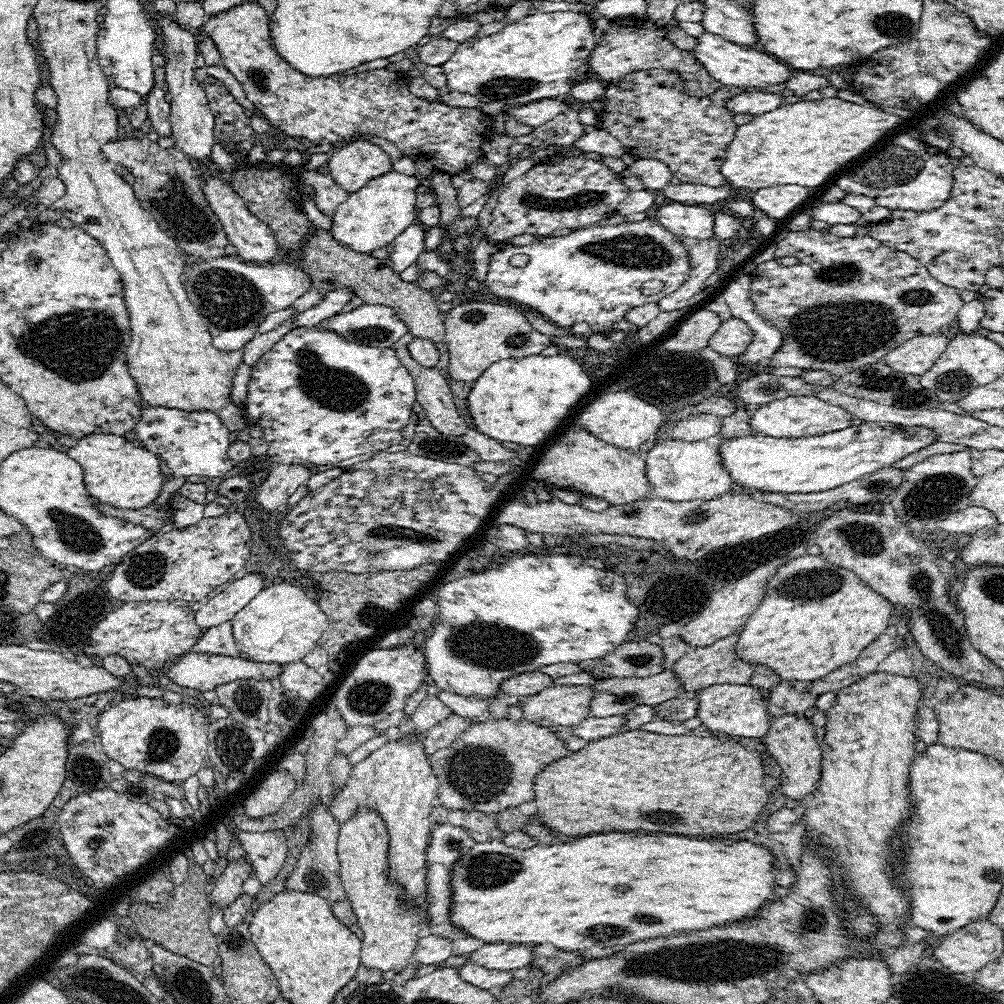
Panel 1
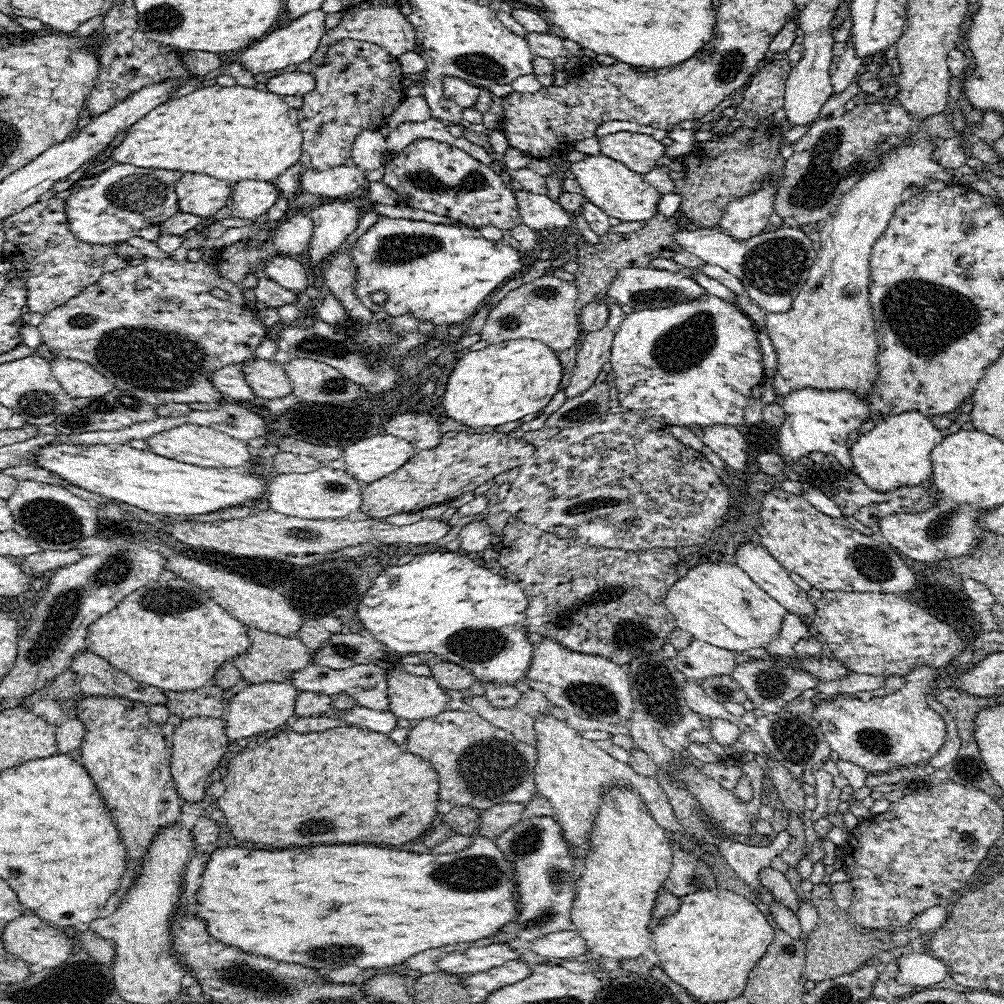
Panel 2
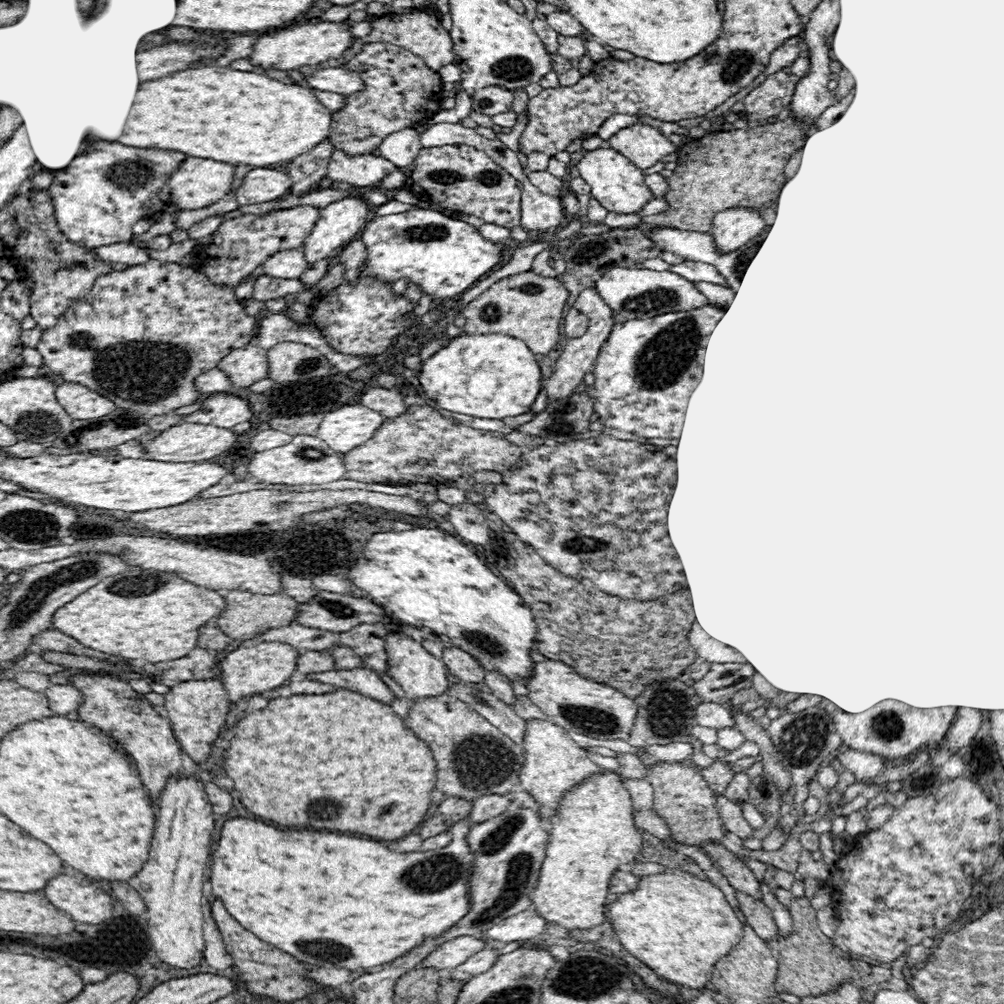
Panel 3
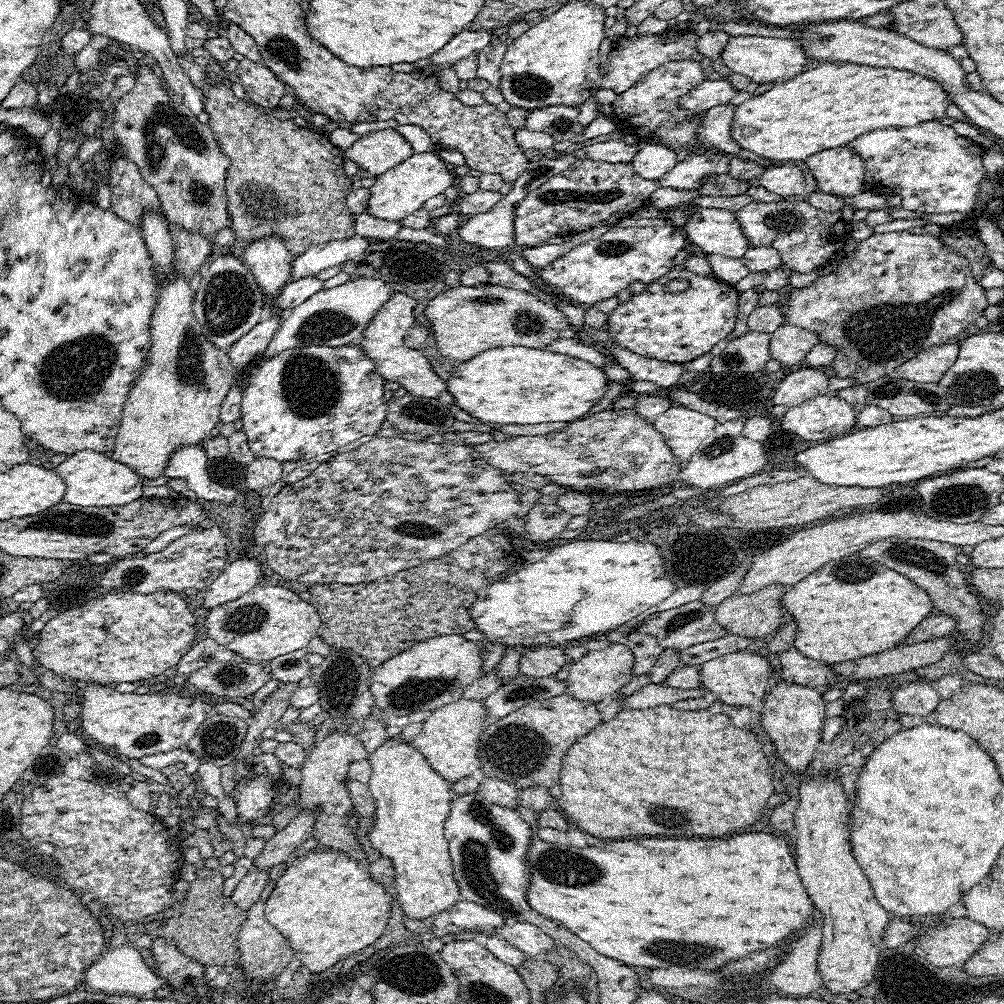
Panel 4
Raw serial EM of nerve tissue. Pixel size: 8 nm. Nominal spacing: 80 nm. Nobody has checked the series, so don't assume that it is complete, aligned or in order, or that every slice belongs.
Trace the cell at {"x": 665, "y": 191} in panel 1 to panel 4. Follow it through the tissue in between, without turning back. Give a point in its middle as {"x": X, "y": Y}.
{"x": 688, "y": 174}

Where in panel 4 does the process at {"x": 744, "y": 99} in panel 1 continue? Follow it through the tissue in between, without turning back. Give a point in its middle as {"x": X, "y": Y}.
{"x": 707, "y": 95}

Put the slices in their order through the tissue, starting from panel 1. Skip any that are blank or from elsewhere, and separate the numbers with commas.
1, 2, 3, 4

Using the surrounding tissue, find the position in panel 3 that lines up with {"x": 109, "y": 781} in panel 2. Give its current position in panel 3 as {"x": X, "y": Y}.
{"x": 111, "y": 746}

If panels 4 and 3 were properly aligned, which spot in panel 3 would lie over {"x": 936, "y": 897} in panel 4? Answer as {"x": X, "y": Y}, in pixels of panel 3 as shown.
{"x": 87, "y": 856}

